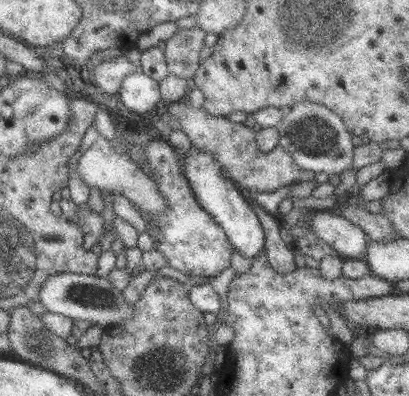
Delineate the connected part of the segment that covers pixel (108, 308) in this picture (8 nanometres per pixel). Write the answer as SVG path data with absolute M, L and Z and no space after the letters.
M63 272L52 275L40 286L38 301L47 312L66 316L71 320L87 320L98 324L102 329L117 324L121 319L132 315L132 305L128 305L121 291L105 277Z

